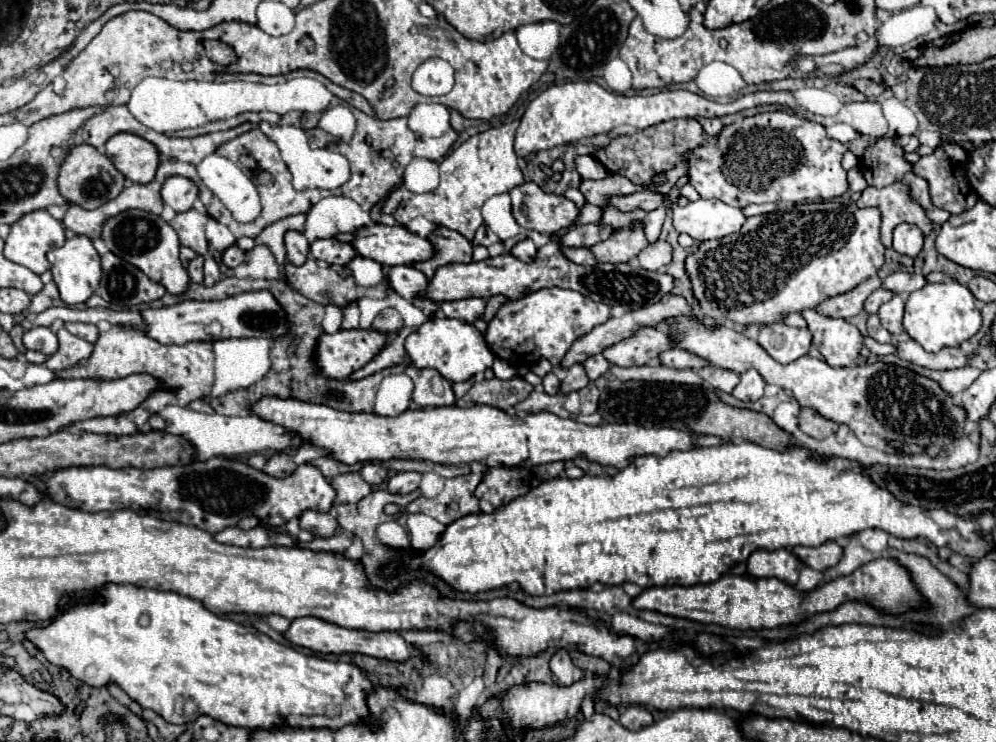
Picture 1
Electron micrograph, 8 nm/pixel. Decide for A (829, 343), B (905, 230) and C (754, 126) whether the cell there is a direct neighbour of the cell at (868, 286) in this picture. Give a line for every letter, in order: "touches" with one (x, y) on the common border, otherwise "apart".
A: touches (832, 316)
B: apart
C: apart

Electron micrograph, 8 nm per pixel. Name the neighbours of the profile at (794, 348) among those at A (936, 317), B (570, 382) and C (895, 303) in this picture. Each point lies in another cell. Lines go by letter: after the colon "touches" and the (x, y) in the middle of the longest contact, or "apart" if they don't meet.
A: apart
B: apart
C: apart

